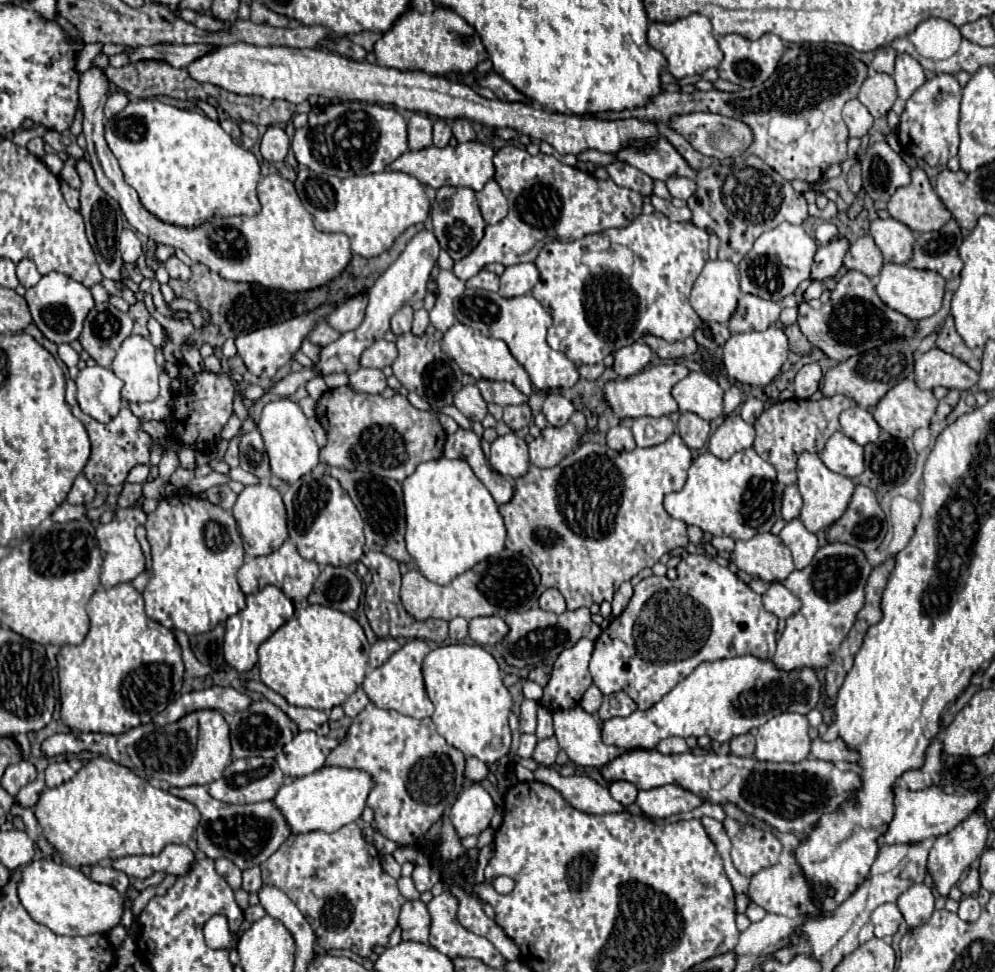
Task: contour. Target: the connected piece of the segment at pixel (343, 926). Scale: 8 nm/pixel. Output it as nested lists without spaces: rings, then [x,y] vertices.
[[[356,822],[346,824],[344,828],[326,834],[326,832],[308,832],[290,836],[264,864],[260,864],[262,880],[268,886],[274,886],[288,894],[288,898],[298,906],[308,924],[312,926],[320,948],[332,950],[352,950],[360,956],[370,956],[376,946],[384,946],[388,936],[398,926],[398,914],[406,898],[398,892],[398,884],[392,876],[384,874],[380,858],[370,856],[362,830]]]

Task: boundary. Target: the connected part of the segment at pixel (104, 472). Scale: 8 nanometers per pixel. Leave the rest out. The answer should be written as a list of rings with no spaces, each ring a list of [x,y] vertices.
[[[66,380],[66,402],[72,406],[74,416],[84,424],[84,428],[90,436],[90,442],[92,442],[92,454],[90,454],[88,464],[84,466],[84,476],[92,484],[108,484],[108,486],[124,484],[130,468],[134,468],[136,464],[148,464],[150,462],[152,436],[142,430],[140,418],[134,416],[128,406],[122,406],[118,416],[112,418],[108,424],[100,424],[100,422],[96,422],[94,418],[86,416],[80,410],[80,406],[76,402],[76,384],[74,384],[74,380]]]

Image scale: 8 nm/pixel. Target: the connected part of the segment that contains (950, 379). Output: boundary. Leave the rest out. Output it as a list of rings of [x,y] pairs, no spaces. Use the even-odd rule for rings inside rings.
[[[932,348],[916,358],[914,380],[918,388],[946,386],[956,390],[970,390],[976,386],[978,374],[956,356],[940,348]]]

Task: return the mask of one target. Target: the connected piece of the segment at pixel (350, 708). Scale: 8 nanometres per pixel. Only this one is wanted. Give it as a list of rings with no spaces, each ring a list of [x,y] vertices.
[[[358,688],[354,694],[350,694],[350,698],[348,698],[346,704],[344,704],[344,712],[346,712],[346,716],[354,718],[358,712],[362,712],[362,710],[366,708],[368,702],[370,702],[370,698],[366,696],[366,692],[364,692],[362,688]]]

